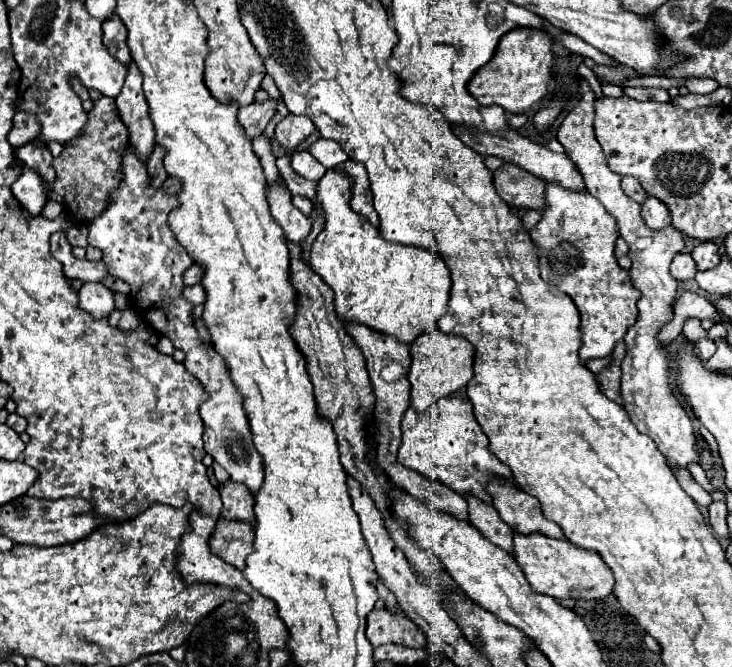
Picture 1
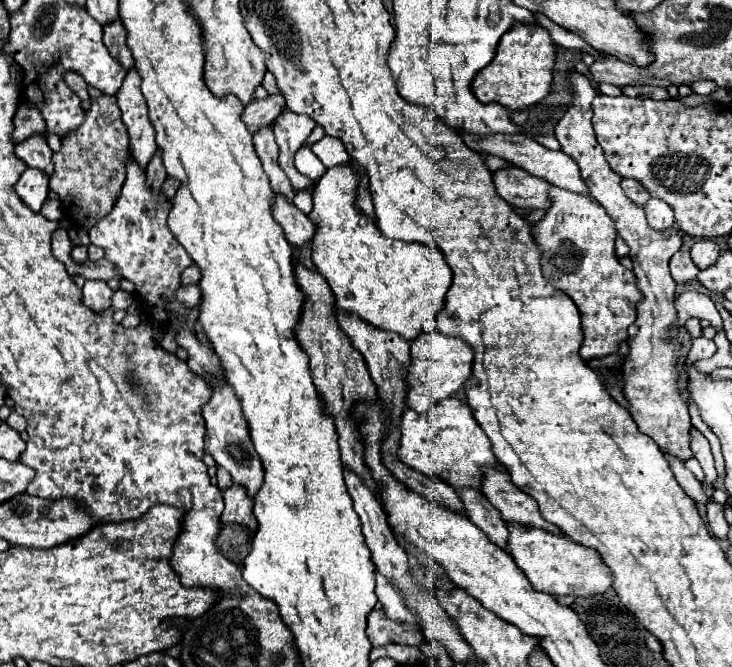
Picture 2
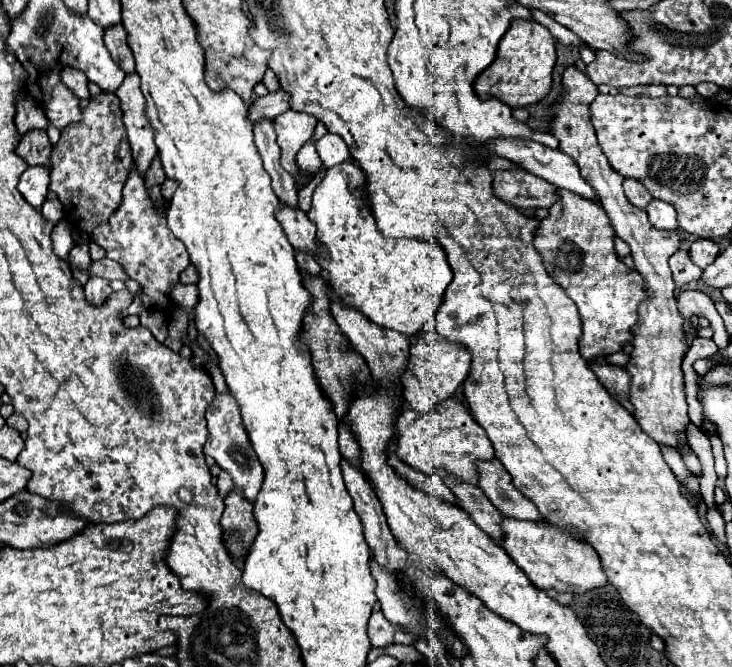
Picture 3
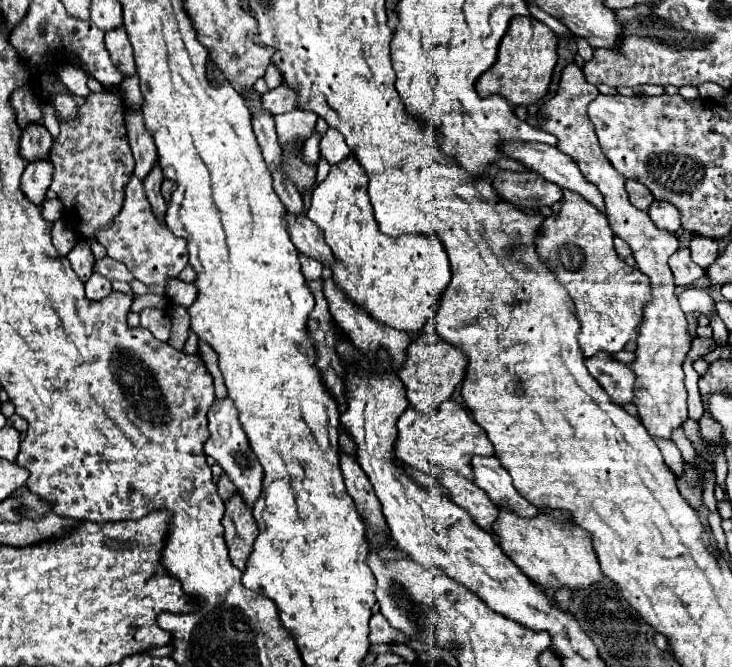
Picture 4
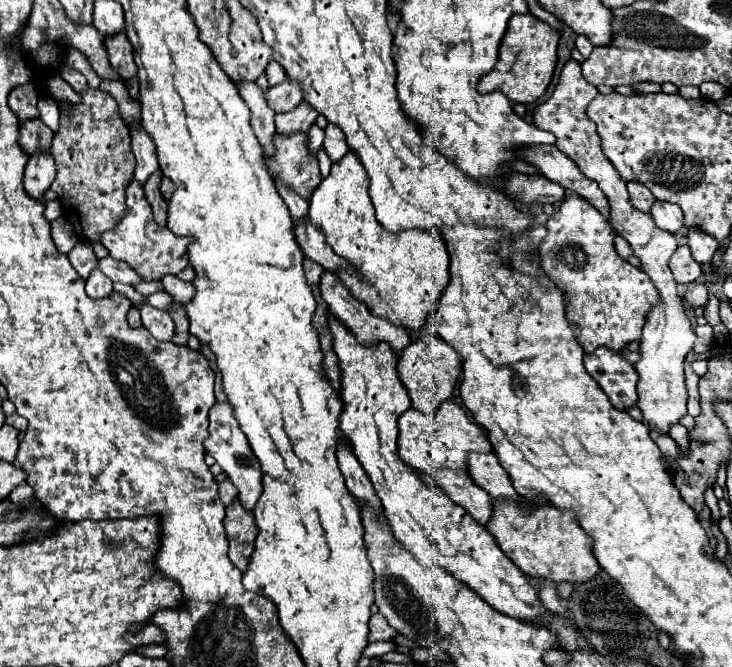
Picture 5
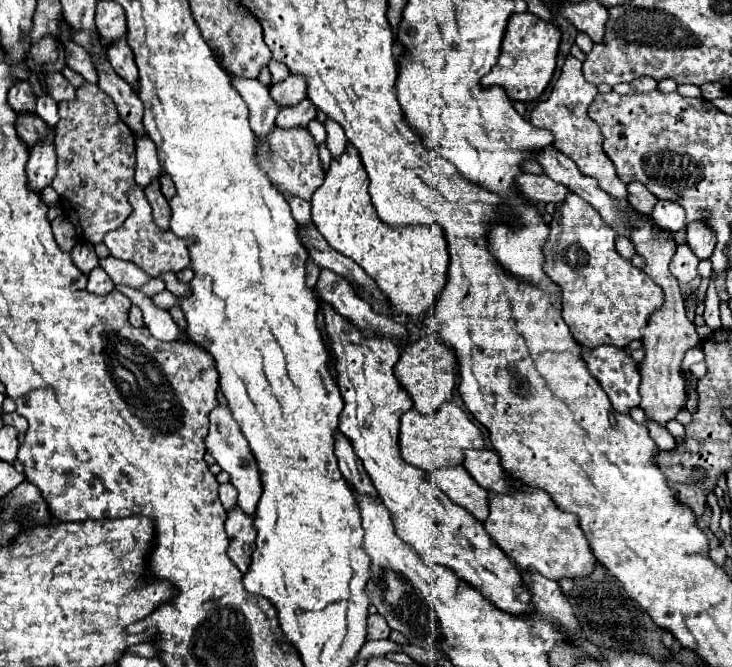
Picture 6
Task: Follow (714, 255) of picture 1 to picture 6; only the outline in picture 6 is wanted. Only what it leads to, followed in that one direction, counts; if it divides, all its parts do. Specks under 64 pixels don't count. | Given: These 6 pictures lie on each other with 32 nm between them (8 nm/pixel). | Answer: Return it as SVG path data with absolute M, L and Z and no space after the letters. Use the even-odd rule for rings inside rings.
M690 224L688 226L688 246L698 256L698 260L710 260L714 248L716 248L716 236L714 232L708 232L704 224Z

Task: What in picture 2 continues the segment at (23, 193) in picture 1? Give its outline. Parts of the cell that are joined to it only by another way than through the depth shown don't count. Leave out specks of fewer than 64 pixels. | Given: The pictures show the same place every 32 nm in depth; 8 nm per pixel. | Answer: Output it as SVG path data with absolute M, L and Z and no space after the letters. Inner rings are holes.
M30 168L14 184L14 192L32 212L40 212L44 200L48 198L48 176L42 176L40 170Z

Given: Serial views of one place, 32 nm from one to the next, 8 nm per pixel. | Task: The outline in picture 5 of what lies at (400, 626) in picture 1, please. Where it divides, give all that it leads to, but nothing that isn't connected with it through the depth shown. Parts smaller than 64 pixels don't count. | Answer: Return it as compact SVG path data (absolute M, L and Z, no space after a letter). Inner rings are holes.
M374 614L370 618L370 642L390 642L398 636L398 632L394 628L388 626L388 622L384 620L382 614Z

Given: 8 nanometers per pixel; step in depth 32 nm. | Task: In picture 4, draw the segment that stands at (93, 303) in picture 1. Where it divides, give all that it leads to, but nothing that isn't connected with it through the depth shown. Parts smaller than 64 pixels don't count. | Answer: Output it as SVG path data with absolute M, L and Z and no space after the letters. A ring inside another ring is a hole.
M92 274L90 280L86 282L86 298L88 300L96 300L98 302L98 300L106 298L110 292L112 292L112 282L108 278L104 278L104 276Z

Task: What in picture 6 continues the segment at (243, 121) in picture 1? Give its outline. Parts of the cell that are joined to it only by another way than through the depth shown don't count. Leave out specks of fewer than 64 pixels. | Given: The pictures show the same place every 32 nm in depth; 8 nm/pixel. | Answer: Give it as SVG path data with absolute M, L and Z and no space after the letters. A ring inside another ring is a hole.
M288 76L284 82L270 88L270 96L278 104L278 108L290 108L304 100L304 80L300 80L298 76Z

